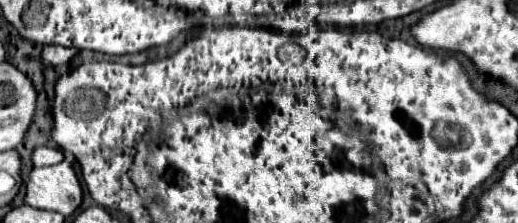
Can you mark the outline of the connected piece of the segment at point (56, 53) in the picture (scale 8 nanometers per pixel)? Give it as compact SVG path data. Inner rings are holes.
M47 45L43 47L43 61L45 63L51 63L51 65L65 65L69 63L79 51L77 49L69 49L69 47L53 47L53 45Z

